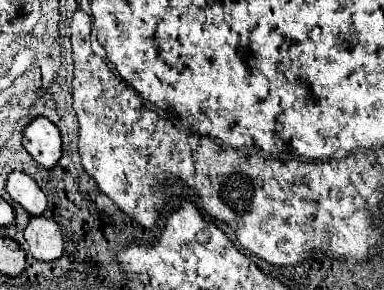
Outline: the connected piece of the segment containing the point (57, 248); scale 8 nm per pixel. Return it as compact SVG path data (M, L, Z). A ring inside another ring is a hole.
M32 216L30 224L24 230L24 238L28 242L28 252L42 262L52 262L62 256L64 240L60 226L54 220L44 216Z

